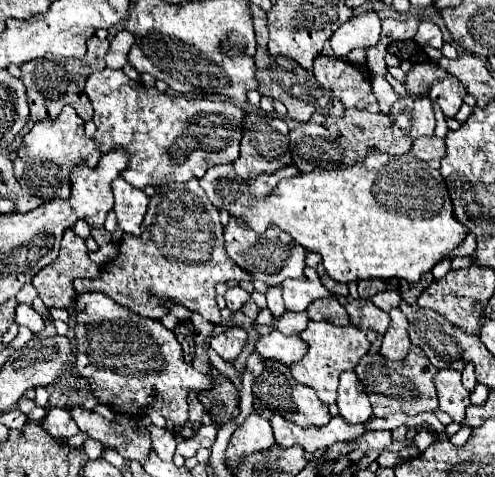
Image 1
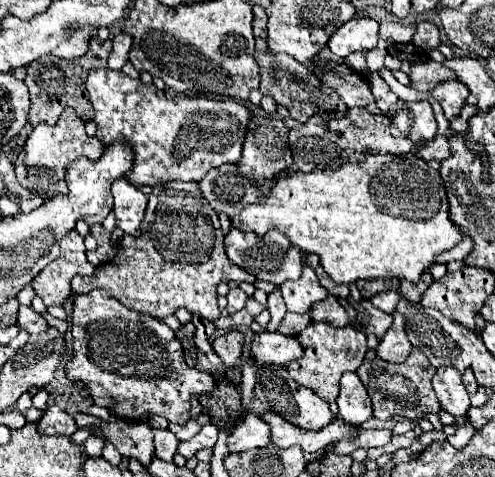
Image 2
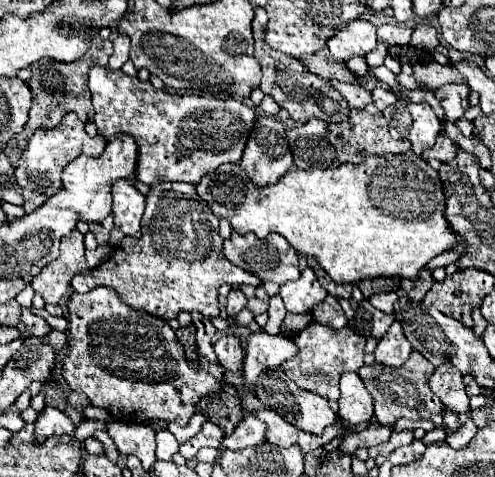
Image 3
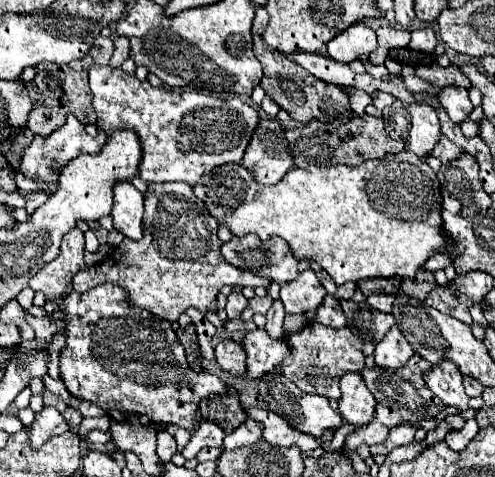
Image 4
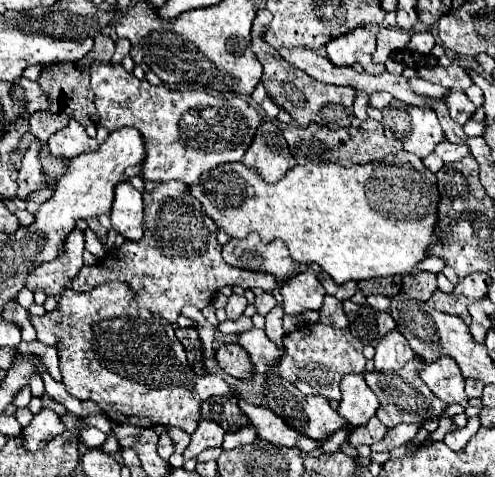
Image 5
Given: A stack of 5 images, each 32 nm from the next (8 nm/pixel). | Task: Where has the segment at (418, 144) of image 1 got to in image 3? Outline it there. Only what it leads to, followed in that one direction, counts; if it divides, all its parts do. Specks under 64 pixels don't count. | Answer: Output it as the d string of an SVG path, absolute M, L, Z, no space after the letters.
M440 136L440 138L436 140L436 144L422 154L422 158L424 158L424 160L438 158L440 162L448 162L448 160L452 160L452 156L456 156L456 152L458 152L456 144L454 144L452 140L448 140L446 136Z

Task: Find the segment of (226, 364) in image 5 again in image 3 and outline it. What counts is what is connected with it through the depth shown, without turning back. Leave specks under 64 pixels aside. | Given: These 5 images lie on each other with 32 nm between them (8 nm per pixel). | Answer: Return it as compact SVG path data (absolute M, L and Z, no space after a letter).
M232 334L222 336L216 344L214 344L214 352L218 356L218 362L232 372L242 372L244 366L244 350L240 346L240 340Z

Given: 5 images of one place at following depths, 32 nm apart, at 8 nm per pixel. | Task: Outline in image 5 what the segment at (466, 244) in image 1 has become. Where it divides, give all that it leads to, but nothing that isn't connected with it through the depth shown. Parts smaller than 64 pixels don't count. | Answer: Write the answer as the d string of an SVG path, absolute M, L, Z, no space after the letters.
M429 256L419 263L417 270L434 272L437 274L444 269L445 265L446 262L444 262L444 260L442 260L439 256Z

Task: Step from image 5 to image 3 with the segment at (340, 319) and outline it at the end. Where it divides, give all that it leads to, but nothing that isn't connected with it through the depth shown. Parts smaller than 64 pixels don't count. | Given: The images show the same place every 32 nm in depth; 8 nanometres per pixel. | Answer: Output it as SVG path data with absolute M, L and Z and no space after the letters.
M326 296L312 312L312 318L320 324L328 324L332 328L344 328L346 326L346 316L342 306L338 304L338 298L334 296Z

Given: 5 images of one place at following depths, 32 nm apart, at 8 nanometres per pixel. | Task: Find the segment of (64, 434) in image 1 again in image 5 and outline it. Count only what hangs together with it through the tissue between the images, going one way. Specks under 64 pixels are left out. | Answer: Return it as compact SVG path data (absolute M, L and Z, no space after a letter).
M40 410L38 414L34 414L32 422L22 430L22 444L30 452L38 452L48 440L52 440L54 436L58 436L64 430L66 428L56 412Z

